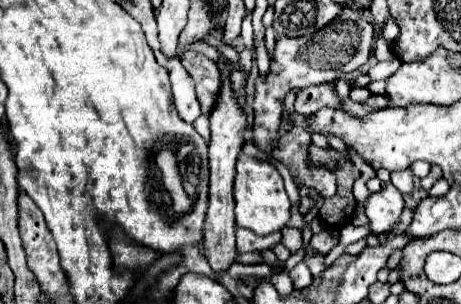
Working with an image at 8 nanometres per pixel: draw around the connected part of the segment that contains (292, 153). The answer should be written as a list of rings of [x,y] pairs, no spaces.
[[[295,125],[293,131],[277,139],[271,157],[283,163],[291,171],[291,177],[299,187],[313,189],[321,195],[335,195],[337,181],[333,171],[329,171],[325,165],[309,163],[309,155],[307,155],[309,145],[311,145],[311,133]]]

